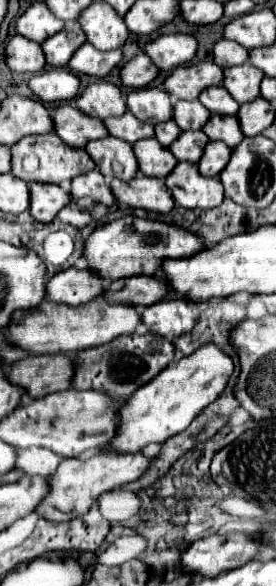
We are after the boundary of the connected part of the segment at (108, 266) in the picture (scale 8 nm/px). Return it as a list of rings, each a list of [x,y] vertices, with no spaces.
[[[126,215],[98,227],[84,243],[84,257],[90,271],[106,281],[116,281],[132,275],[154,275],[164,257],[180,259],[196,253],[196,249],[202,249],[202,239],[178,225]]]

